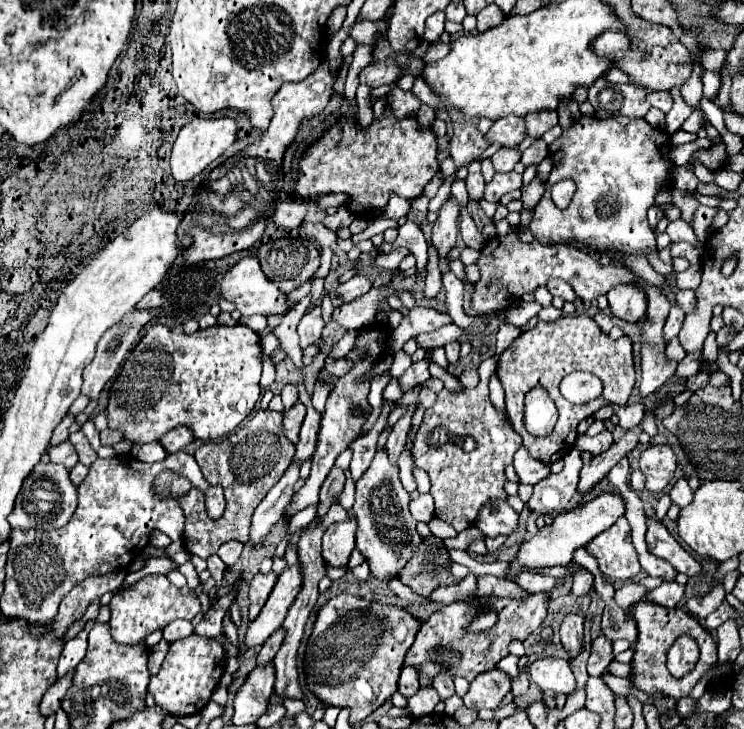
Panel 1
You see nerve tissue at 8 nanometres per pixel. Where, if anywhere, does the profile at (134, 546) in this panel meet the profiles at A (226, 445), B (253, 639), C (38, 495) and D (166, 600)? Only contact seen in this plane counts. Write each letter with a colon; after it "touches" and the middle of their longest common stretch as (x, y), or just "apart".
A: touches (202, 491)
B: apart
C: touches (55, 528)
D: apart

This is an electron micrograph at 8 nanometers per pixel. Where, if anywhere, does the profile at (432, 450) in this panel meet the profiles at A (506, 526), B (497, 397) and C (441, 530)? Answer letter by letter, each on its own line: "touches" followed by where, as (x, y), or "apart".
A: touches (486, 502)
B: touches (490, 399)
C: touches (446, 522)

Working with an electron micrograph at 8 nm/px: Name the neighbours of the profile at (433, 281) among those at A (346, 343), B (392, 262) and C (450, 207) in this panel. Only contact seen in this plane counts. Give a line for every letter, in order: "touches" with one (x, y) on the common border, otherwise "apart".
A: apart
B: apart
C: touches (436, 251)

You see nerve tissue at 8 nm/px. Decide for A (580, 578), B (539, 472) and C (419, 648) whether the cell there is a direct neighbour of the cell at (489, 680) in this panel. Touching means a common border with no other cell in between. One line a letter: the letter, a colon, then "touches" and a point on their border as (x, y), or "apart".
A: apart
B: apart
C: touches (481, 673)

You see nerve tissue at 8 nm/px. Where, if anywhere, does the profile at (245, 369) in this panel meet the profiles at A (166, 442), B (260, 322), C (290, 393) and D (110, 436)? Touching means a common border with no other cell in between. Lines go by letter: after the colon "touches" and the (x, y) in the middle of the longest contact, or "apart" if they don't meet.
A: touches (178, 426)
B: touches (249, 327)
C: apart
D: touches (117, 429)

